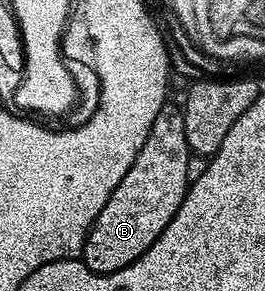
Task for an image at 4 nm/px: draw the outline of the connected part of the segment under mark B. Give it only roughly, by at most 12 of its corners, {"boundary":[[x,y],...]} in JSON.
{"boundary":[[165,104],[98,212],[82,260],[134,264],[190,185],[181,107]]}

